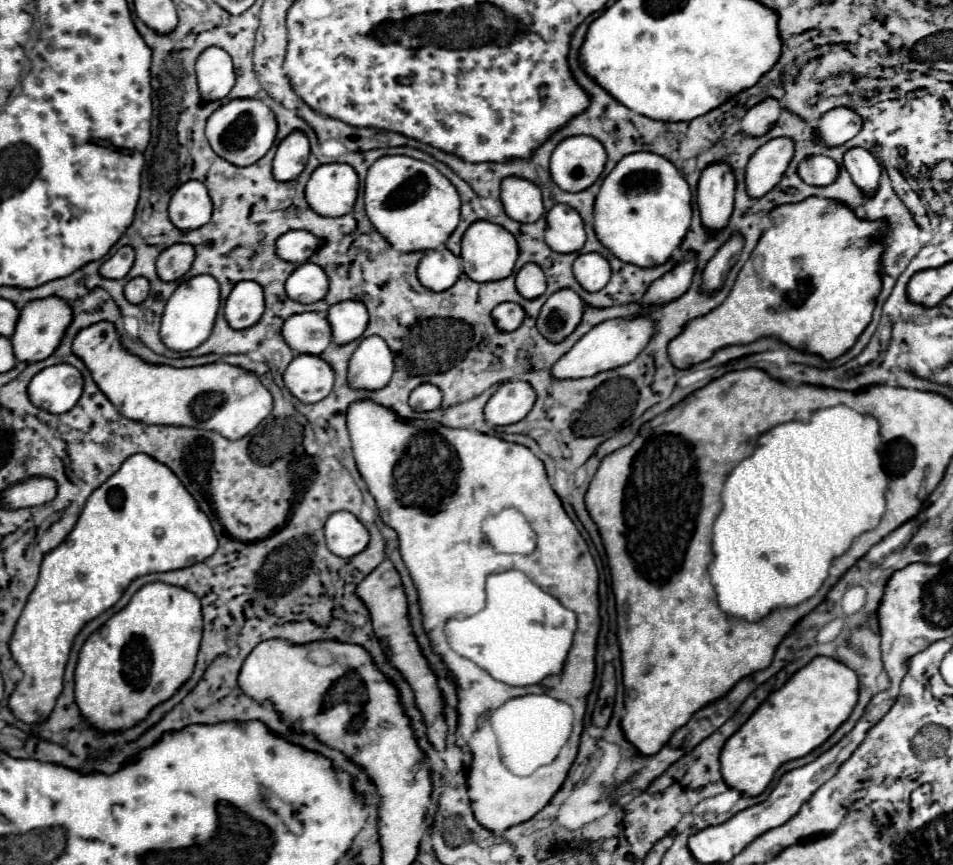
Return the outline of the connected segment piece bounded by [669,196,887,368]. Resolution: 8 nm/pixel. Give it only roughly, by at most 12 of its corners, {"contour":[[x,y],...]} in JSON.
{"contour":[[777,206],[677,368],[777,336],[835,360],[869,326],[885,220]]}

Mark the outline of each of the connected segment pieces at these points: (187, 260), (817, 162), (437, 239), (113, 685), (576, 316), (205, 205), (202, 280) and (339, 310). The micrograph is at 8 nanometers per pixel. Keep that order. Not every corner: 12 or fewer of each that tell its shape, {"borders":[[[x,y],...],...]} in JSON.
{"borders":[[[173,244],[157,258],[161,280],[179,280],[193,264],[191,244]],[[809,156],[799,164],[801,180],[827,186],[839,166],[827,156]],[[383,156],[365,212],[393,248],[443,246],[459,194],[431,164]],[[139,588],[85,640],[75,700],[131,728],[195,668],[201,602]],[[571,288],[551,294],[537,318],[561,342],[581,322],[583,300]],[[199,180],[181,184],[169,204],[179,230],[211,220],[213,202]],[[209,274],[177,286],[161,340],[185,352],[203,344],[219,310]],[[361,300],[329,308],[333,342],[345,344],[363,334],[369,312]]]}

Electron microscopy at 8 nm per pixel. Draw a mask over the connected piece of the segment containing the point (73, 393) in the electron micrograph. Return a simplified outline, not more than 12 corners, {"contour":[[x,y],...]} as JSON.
{"contour":[[71,364],[43,368],[29,384],[35,406],[69,412],[83,392]]}

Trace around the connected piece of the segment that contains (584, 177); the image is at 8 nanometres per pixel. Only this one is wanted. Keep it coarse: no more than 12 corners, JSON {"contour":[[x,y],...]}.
{"contour":[[571,136],[551,154],[551,176],[565,192],[589,188],[605,148]]}

